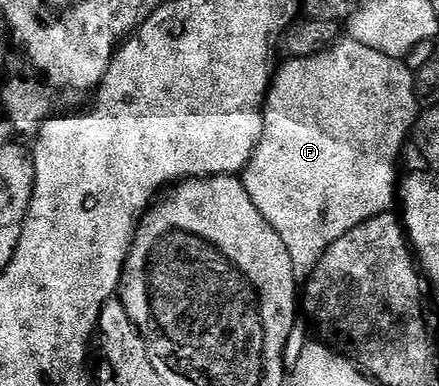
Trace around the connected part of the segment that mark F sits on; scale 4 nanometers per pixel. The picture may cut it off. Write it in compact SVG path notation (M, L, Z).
M349 37L314 56L289 57L287 61L275 71L268 87L264 131L254 156L242 171L242 181L250 200L254 200L254 208L282 236L294 276L307 280L334 240L342 240L350 228L393 209L392 201L398 198L396 161L401 161L418 121L416 79L401 59L382 55Z

